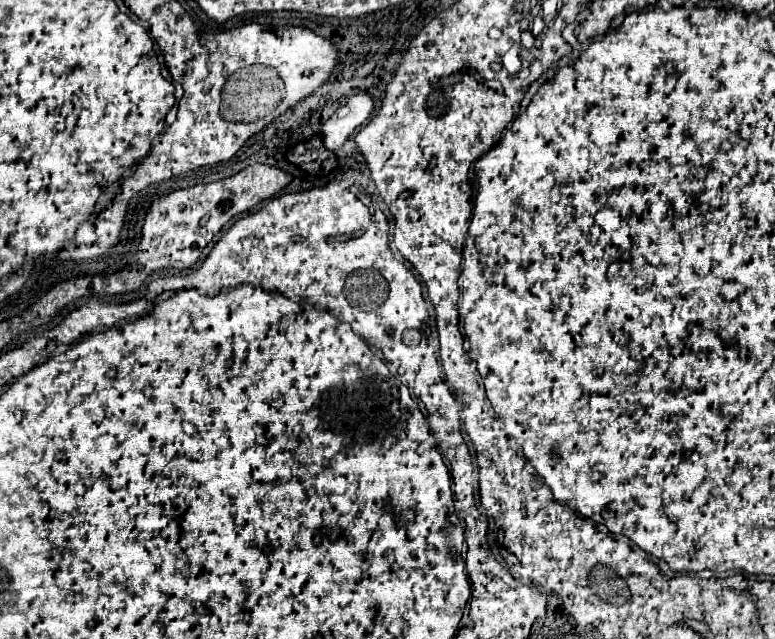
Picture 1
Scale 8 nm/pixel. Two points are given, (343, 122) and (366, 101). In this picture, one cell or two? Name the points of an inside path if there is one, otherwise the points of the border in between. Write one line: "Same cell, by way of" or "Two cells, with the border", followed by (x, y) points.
Same cell, by way of (355, 113)

